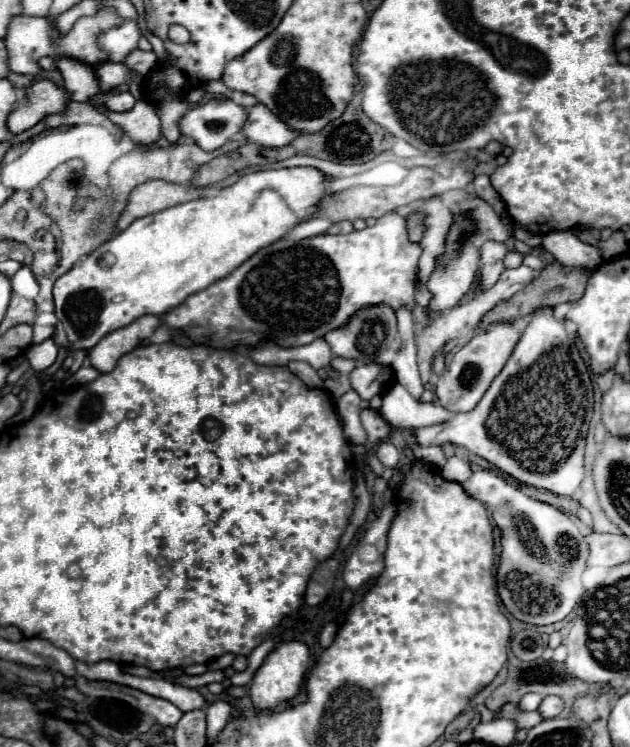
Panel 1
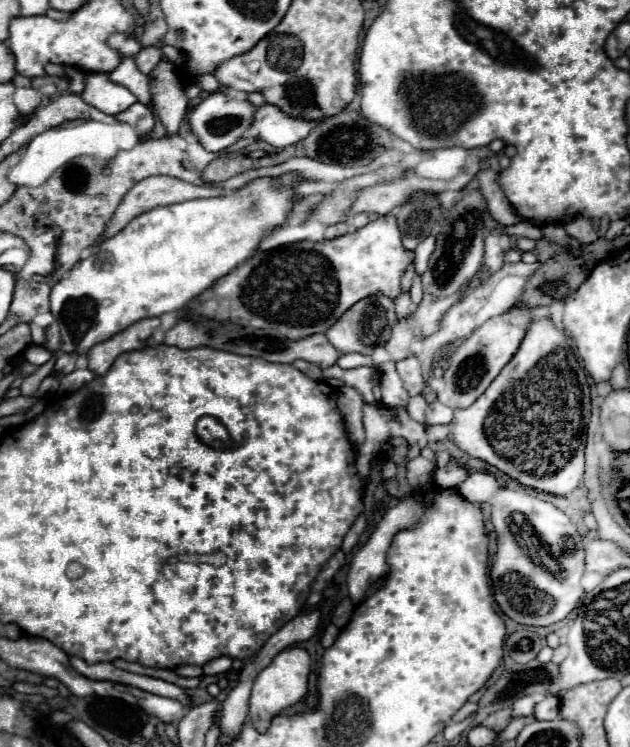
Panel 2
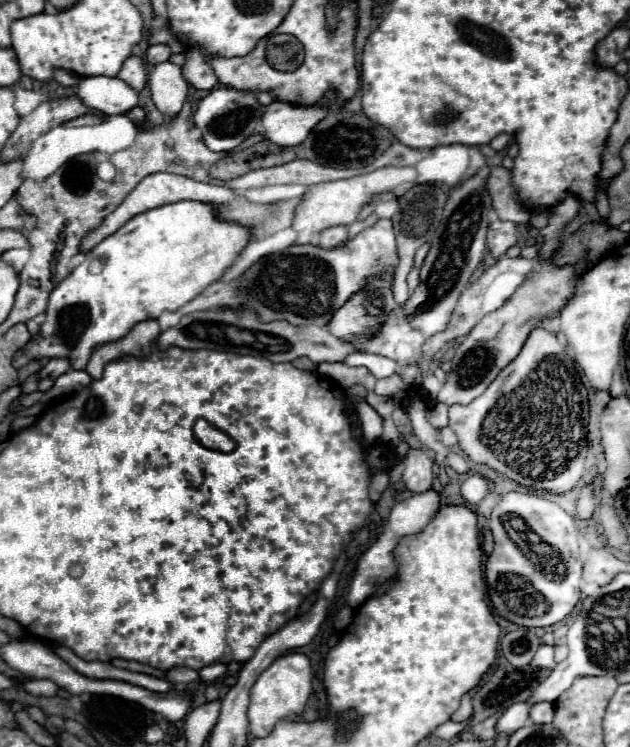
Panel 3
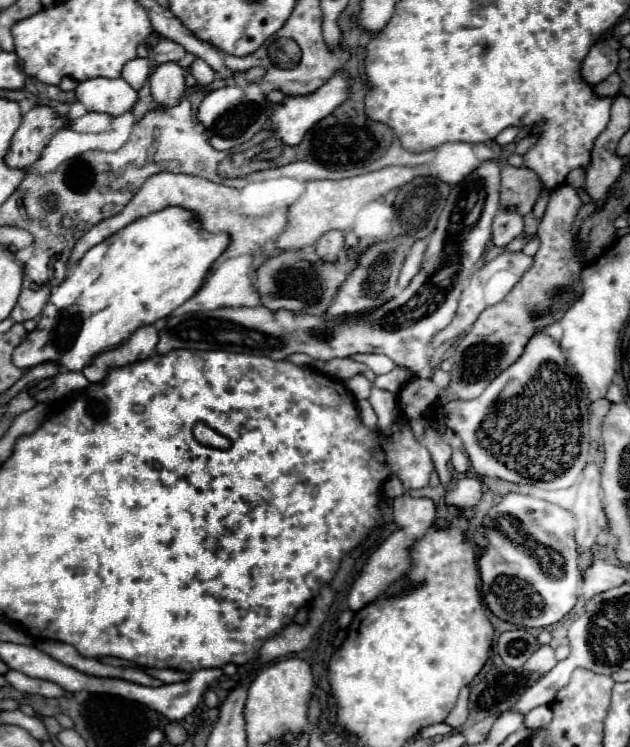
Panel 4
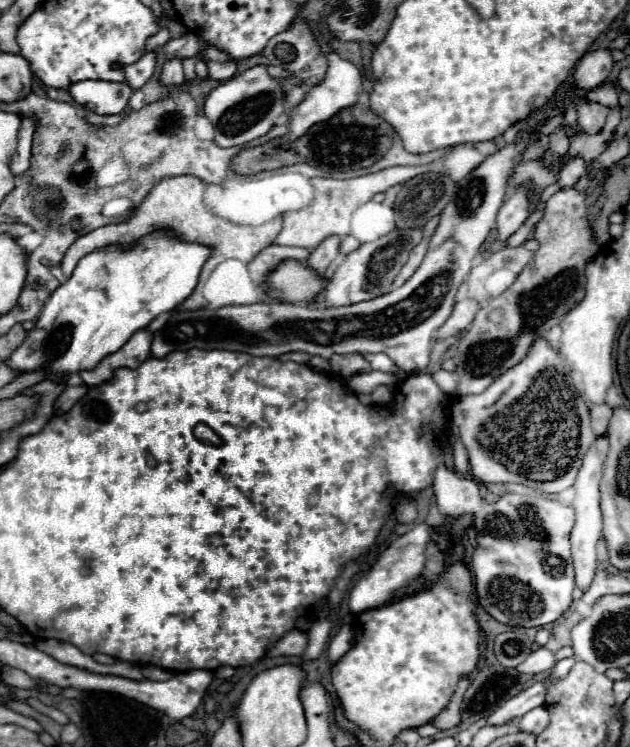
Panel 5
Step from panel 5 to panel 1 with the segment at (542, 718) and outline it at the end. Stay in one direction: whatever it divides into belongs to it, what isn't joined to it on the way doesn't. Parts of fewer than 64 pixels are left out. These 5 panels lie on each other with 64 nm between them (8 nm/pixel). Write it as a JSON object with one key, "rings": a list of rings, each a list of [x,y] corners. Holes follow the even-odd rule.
{"rings":[[[546,696],[538,710],[544,718],[556,718],[556,716],[562,714],[564,708],[566,708],[566,702],[560,696]]]}

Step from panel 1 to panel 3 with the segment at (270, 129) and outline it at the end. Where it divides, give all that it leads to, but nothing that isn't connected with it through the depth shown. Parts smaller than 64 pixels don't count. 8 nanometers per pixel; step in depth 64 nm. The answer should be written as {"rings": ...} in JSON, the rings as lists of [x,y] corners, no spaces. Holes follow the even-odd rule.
{"rings":[[[272,102],[262,114],[262,134],[278,146],[296,146],[326,116],[326,106],[292,108],[284,102]]]}

